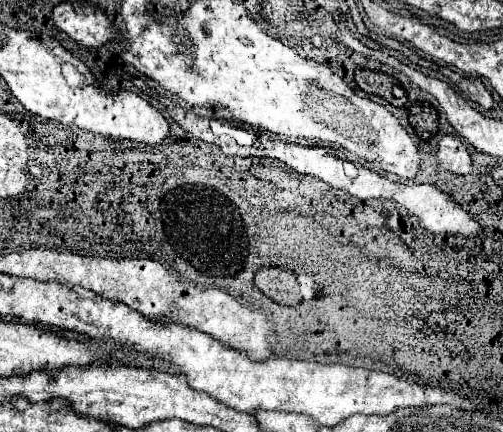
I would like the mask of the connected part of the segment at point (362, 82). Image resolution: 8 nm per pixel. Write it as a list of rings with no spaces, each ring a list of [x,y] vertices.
[[[356,69],[354,81],[364,93],[380,95],[382,99],[386,99],[390,105],[394,105],[398,109],[406,107],[406,103],[408,103],[408,97],[406,97],[406,91],[402,89],[402,85],[394,77],[390,77],[386,73]]]

